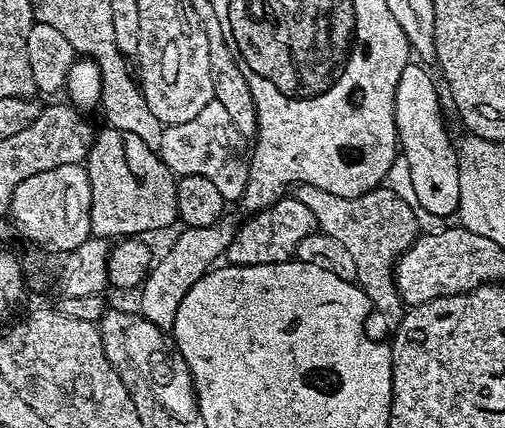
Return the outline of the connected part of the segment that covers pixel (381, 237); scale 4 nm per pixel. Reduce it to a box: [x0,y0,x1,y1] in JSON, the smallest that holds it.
[294,183,418,267]

